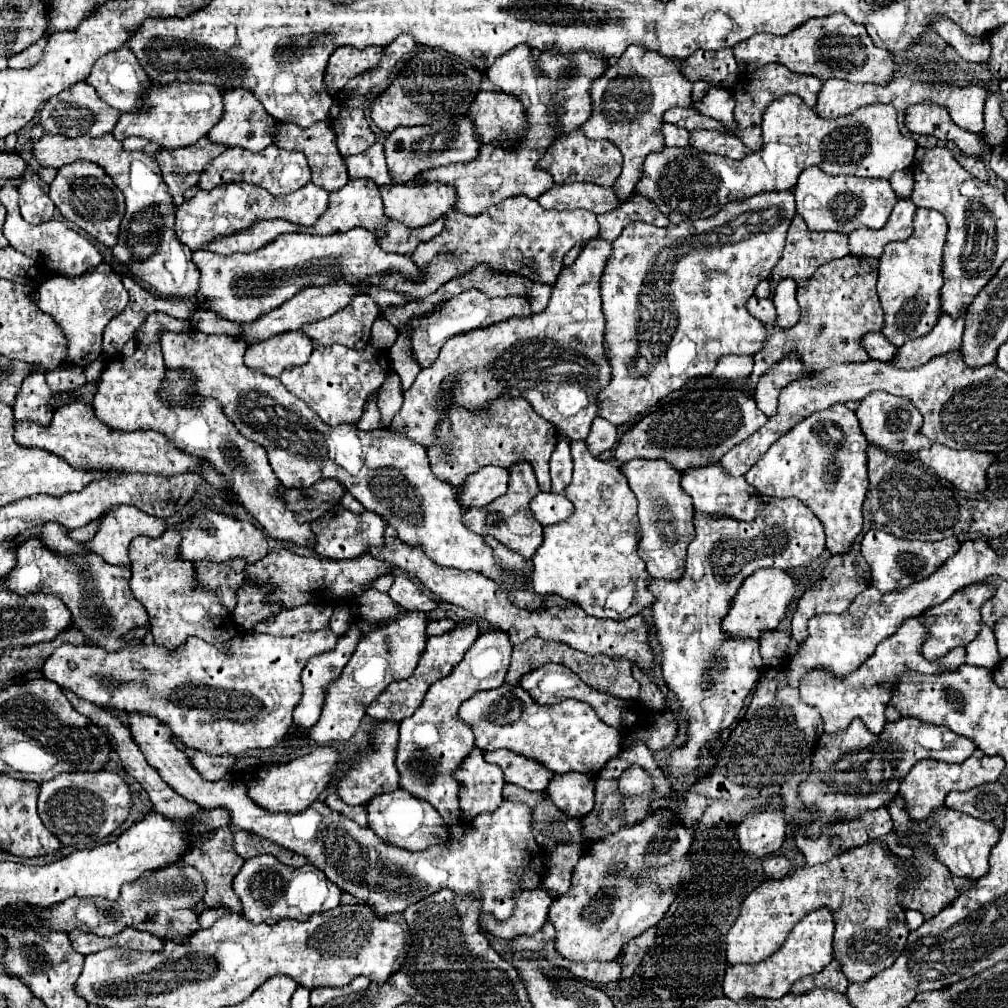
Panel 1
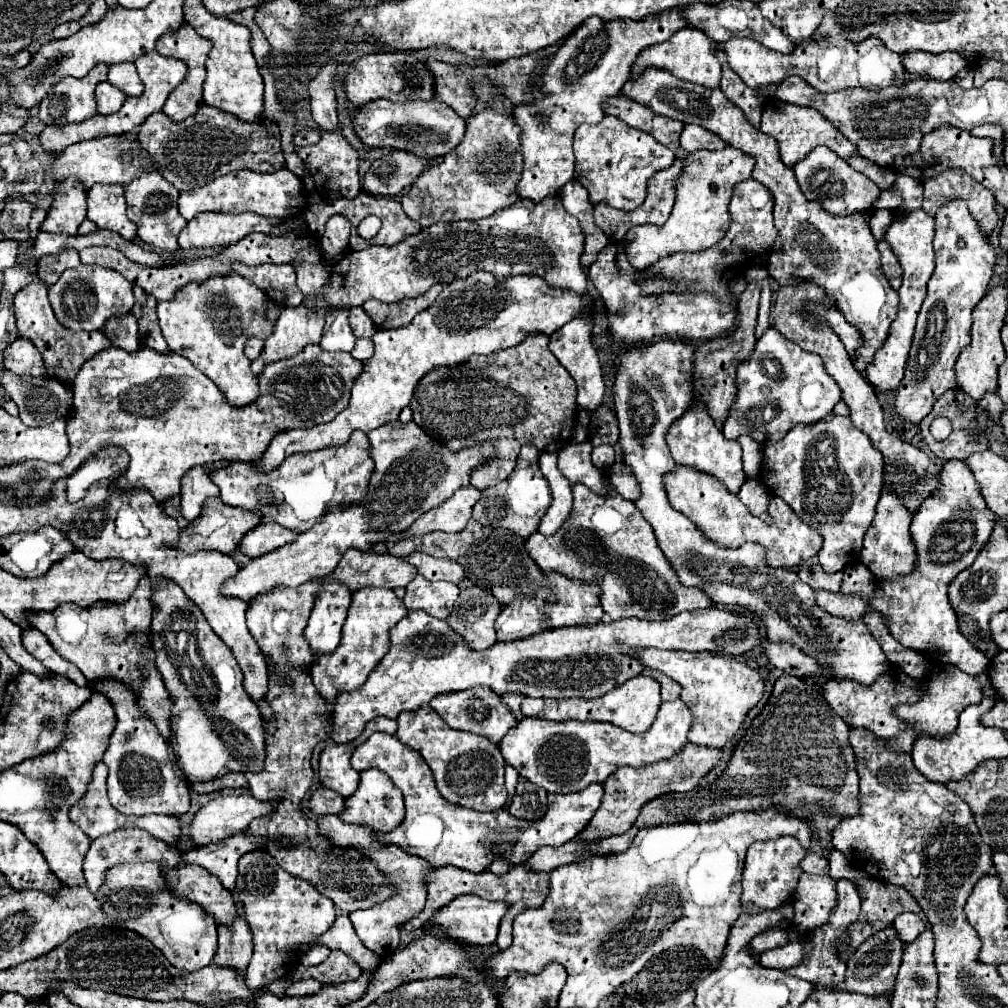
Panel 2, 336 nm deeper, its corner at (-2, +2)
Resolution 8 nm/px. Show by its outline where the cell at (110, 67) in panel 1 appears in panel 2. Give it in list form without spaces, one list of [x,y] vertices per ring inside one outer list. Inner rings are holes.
[[[107,80],[97,86],[95,98],[97,98],[99,114],[115,114],[123,106],[123,102],[127,100],[127,96],[119,88],[111,86]]]

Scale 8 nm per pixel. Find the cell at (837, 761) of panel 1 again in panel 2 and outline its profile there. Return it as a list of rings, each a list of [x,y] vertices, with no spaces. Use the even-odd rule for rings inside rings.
[[[937,664],[929,676],[925,694],[919,702],[915,704],[899,704],[895,706],[893,714],[905,722],[905,730],[901,730],[895,738],[883,738],[881,742],[887,746],[887,750],[895,752],[895,754],[909,754],[913,750],[913,742],[927,734],[927,736],[947,736],[953,734],[953,730],[957,728],[957,720],[963,708],[967,708],[969,704],[977,704],[983,698],[983,688],[979,686],[979,680],[975,676],[969,676],[965,672],[961,672],[959,668],[951,666],[951,664]]]

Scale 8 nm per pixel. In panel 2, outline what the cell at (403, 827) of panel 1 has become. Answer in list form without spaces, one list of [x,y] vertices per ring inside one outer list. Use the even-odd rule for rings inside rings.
[[[365,770],[361,772],[361,782],[359,782],[357,792],[345,800],[345,810],[339,814],[339,818],[343,818],[343,822],[349,822],[349,824],[371,826],[375,832],[383,832],[383,834],[391,832],[405,818],[403,792],[391,782],[387,774],[379,770]]]

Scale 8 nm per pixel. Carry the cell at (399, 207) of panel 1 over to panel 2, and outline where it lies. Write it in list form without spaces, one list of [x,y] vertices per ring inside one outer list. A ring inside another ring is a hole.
[[[487,108],[467,120],[467,132],[461,144],[447,156],[443,156],[437,164],[431,164],[411,186],[407,194],[401,198],[401,206],[409,218],[419,222],[423,228],[429,228],[437,222],[455,222],[455,220],[477,220],[495,214],[511,206],[519,196],[515,194],[515,186],[519,182],[519,174],[523,168],[523,158],[519,154],[519,126],[511,116],[497,114],[493,108]]]

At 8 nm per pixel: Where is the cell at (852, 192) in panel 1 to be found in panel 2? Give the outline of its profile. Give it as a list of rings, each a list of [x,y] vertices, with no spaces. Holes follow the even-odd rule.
[[[817,146],[813,152],[809,152],[799,164],[793,166],[793,172],[805,198],[819,202],[829,214],[835,214],[835,216],[845,216],[845,214],[855,214],[855,212],[865,214],[871,210],[873,202],[881,194],[879,186],[873,180],[853,170],[843,158],[827,150],[827,146]]]

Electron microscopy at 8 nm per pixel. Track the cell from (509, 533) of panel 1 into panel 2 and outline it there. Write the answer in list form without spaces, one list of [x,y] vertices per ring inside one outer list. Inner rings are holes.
[[[523,446],[511,476],[499,482],[497,486],[483,490],[483,498],[473,508],[473,518],[483,526],[507,528],[521,538],[529,538],[533,532],[537,532],[539,522],[547,512],[547,506],[551,504],[551,492],[547,480],[539,470],[537,460],[539,460],[539,450],[535,450],[535,446]]]

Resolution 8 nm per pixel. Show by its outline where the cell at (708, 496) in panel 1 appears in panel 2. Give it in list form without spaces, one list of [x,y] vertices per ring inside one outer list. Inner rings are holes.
[[[701,404],[689,406],[687,412],[677,418],[669,432],[667,432],[667,446],[671,450],[671,456],[677,464],[683,466],[691,466],[699,472],[711,474],[713,478],[717,478],[719,482],[723,482],[723,486],[727,490],[731,490],[733,494],[739,492],[739,488],[745,482],[745,472],[741,466],[741,446],[737,440],[727,440],[721,430],[715,426],[715,422],[711,420],[711,416],[707,416],[707,410]]]

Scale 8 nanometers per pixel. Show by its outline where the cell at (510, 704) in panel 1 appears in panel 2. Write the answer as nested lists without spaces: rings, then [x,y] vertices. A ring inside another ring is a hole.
[[[469,688],[469,690],[455,692],[455,694],[441,694],[441,696],[435,696],[429,704],[453,730],[465,730],[471,734],[485,736],[487,740],[495,744],[499,744],[503,736],[517,724],[511,710],[503,706],[499,694],[495,694],[491,688]]]

